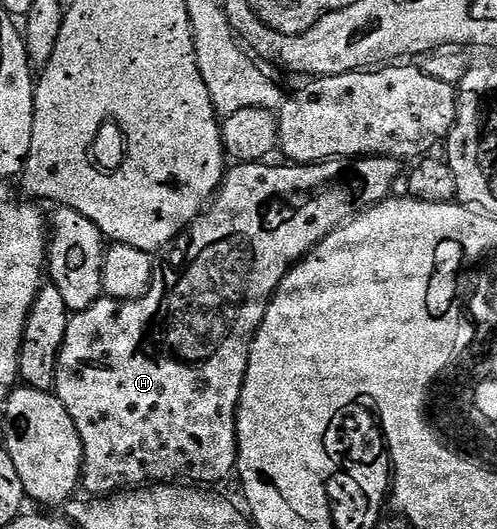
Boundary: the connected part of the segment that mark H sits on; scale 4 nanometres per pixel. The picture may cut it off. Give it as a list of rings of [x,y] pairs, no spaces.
[[[332,157],[329,161],[320,161],[312,165],[299,165],[297,163],[281,163],[282,165],[270,165],[271,163],[238,163],[233,167],[227,168],[225,177],[222,178],[221,185],[218,186],[218,192],[214,194],[209,205],[203,209],[201,215],[187,228],[183,229],[177,237],[174,238],[169,246],[168,254],[170,258],[167,261],[157,262],[156,268],[153,270],[150,286],[148,291],[138,301],[111,301],[103,299],[92,303],[92,307],[88,307],[84,311],[73,314],[68,323],[68,331],[64,335],[64,347],[60,347],[60,359],[56,363],[56,383],[52,390],[55,397],[60,399],[60,403],[64,403],[64,407],[68,411],[68,415],[72,415],[72,423],[76,423],[76,431],[80,431],[80,443],[82,444],[82,480],[80,482],[83,490],[87,489],[87,494],[104,497],[119,491],[133,489],[135,487],[145,487],[151,483],[201,483],[203,486],[210,487],[213,481],[222,481],[226,476],[235,472],[238,464],[238,400],[242,394],[242,384],[246,378],[246,368],[248,367],[248,359],[250,358],[250,348],[254,342],[254,336],[258,333],[260,323],[264,319],[264,315],[270,306],[270,300],[273,299],[278,284],[286,277],[288,270],[294,268],[314,246],[321,243],[330,233],[335,233],[339,227],[348,221],[354,220],[356,210],[362,211],[372,205],[379,205],[380,202],[387,200],[391,196],[390,188],[394,185],[394,180],[398,176],[401,178],[403,162],[397,157]]]

